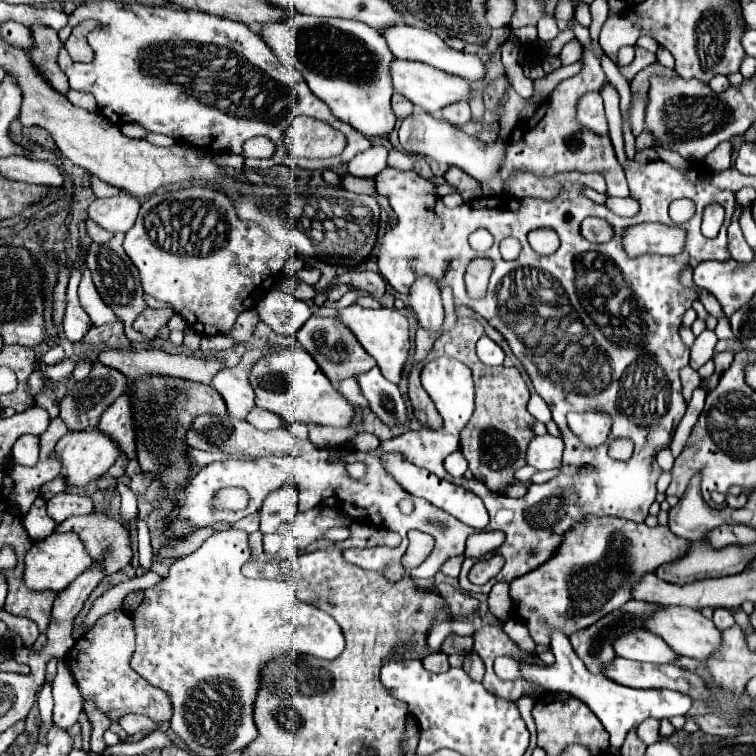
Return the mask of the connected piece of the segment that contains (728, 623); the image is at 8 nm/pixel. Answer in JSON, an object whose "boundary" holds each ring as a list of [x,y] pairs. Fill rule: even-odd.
{"boundary":[[[715,609],[713,623],[715,623],[715,627],[717,627],[719,631],[725,631],[725,629],[729,629],[729,627],[733,627],[733,625],[735,625],[733,615],[731,615],[731,611],[729,611],[729,609]]]}

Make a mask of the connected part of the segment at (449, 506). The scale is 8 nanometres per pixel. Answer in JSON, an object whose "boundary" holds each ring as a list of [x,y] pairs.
{"boundary":[[[383,453],[381,455],[381,463],[383,467],[387,469],[389,475],[393,475],[397,479],[397,483],[409,491],[411,495],[415,497],[423,497],[427,499],[429,503],[433,503],[435,507],[451,513],[453,517],[457,517],[459,521],[465,521],[469,527],[475,527],[475,529],[485,529],[489,525],[489,513],[485,511],[485,505],[483,501],[473,495],[471,491],[465,491],[463,487],[457,487],[449,481],[443,479],[437,479],[434,474],[428,472],[427,470],[419,467],[415,467],[413,463],[409,463],[401,453]]]}

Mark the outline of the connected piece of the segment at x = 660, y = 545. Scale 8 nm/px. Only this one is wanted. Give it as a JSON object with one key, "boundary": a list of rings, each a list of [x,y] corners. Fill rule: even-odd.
{"boundary":[[[587,515],[563,535],[551,559],[511,583],[515,611],[527,623],[535,643],[549,645],[549,627],[561,627],[565,633],[573,633],[593,625],[631,599],[631,587],[641,575],[683,557],[687,545],[669,527],[647,527],[645,523],[619,517]]]}

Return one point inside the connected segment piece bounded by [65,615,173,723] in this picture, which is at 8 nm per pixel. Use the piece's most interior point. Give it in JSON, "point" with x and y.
{"point":[99,661]}

